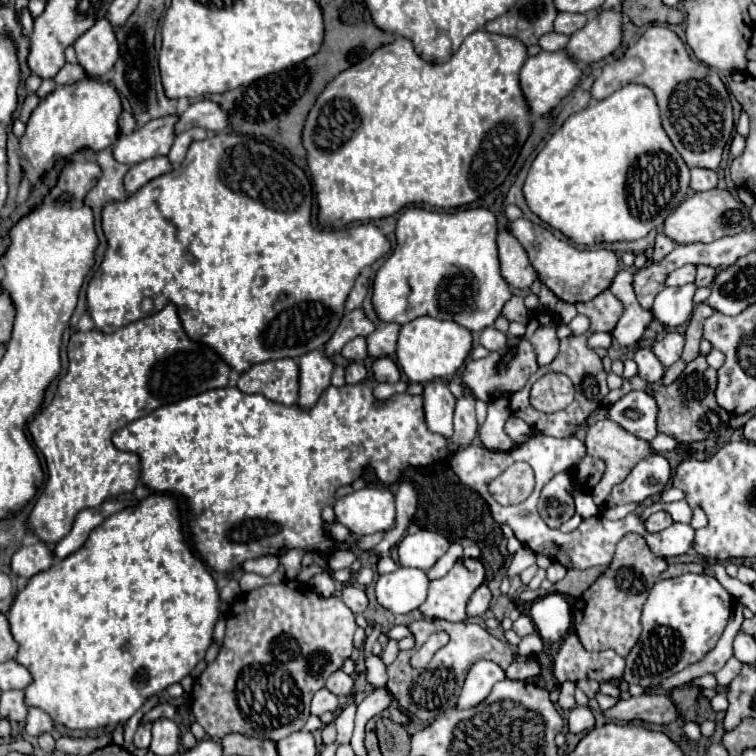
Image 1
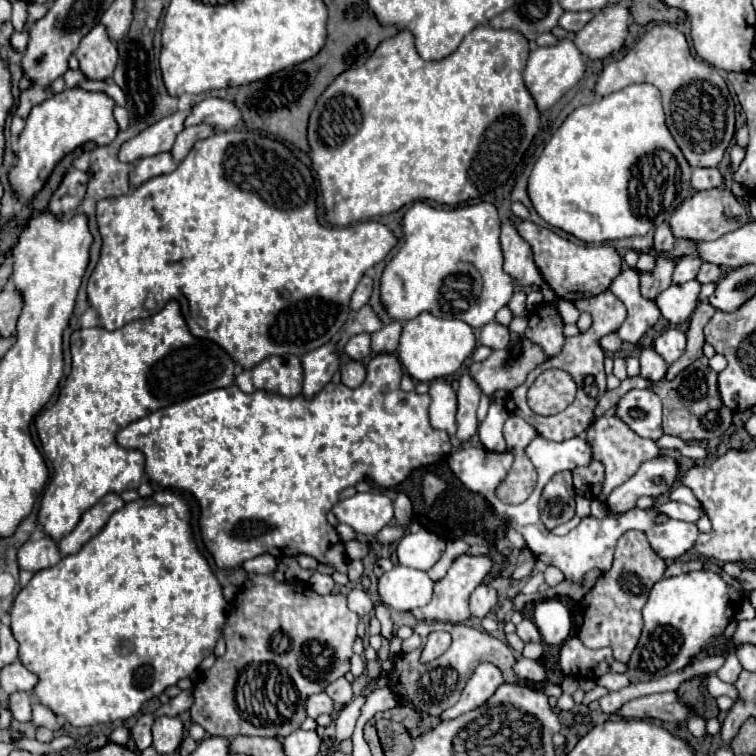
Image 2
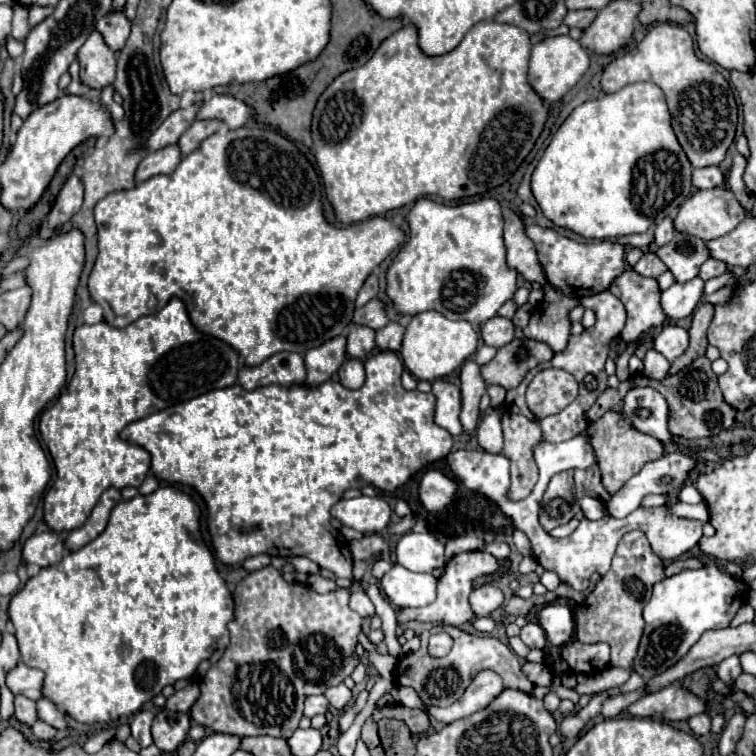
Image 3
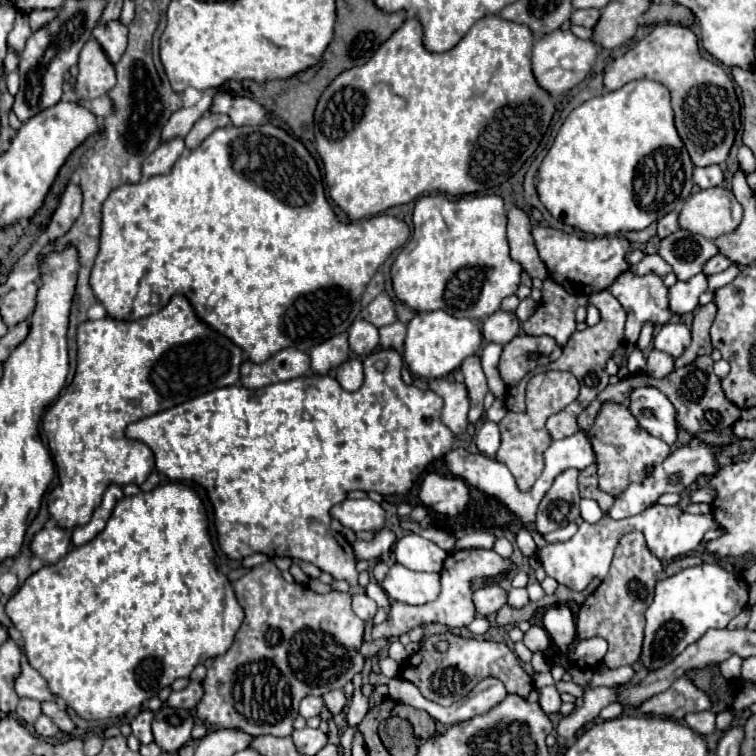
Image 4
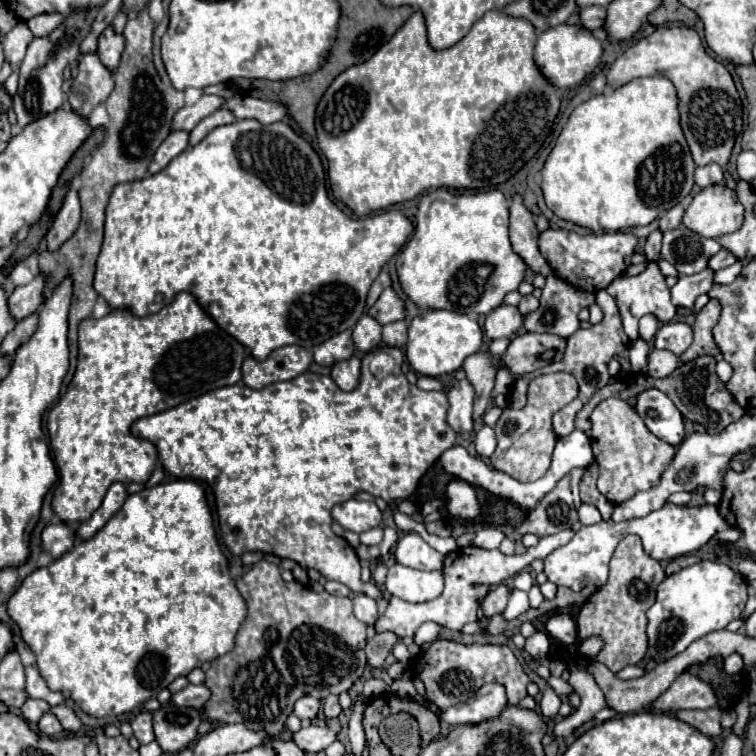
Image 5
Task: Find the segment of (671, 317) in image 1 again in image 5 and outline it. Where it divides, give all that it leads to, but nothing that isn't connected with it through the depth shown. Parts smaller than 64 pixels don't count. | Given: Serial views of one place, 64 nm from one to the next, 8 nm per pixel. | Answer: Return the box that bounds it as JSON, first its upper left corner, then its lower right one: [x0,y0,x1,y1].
[672,270,712,308]

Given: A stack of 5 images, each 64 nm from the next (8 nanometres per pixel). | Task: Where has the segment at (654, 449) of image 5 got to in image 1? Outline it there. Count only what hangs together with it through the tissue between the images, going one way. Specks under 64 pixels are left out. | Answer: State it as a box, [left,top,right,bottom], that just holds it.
[586,418,650,506]

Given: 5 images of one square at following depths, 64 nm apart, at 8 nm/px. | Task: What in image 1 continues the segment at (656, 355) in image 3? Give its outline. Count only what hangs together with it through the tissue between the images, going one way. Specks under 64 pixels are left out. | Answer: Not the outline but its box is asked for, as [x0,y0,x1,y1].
[634,350,664,384]

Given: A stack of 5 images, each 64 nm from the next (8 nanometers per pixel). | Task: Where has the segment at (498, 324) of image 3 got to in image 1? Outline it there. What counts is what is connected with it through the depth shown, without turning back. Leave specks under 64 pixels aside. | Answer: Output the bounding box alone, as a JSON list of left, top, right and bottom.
[480,326,506,352]

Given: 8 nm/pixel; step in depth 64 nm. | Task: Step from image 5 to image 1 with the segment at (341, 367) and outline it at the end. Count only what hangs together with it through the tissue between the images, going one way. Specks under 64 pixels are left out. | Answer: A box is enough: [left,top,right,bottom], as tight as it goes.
[346,362,368,384]

